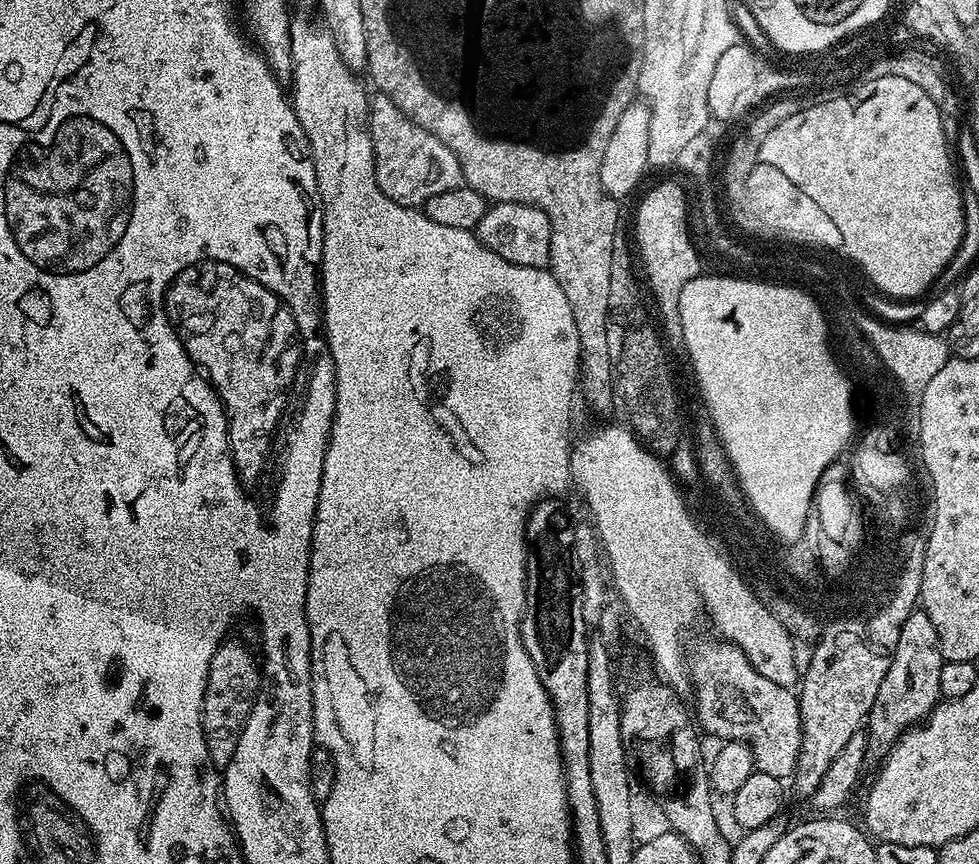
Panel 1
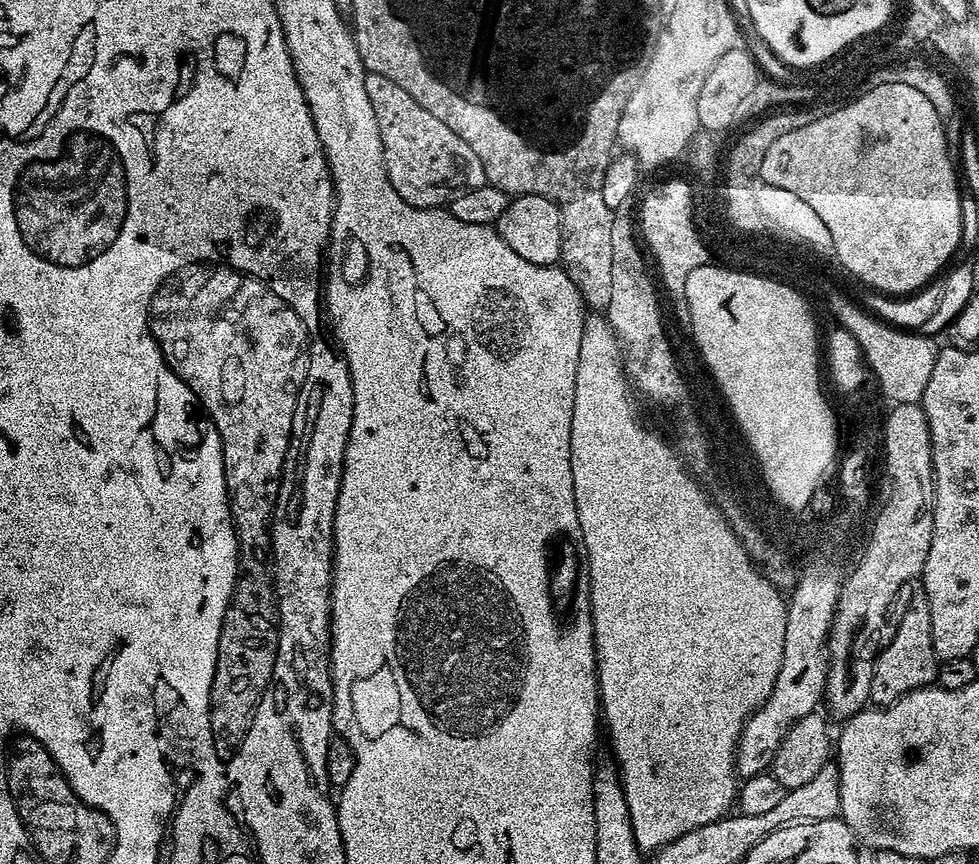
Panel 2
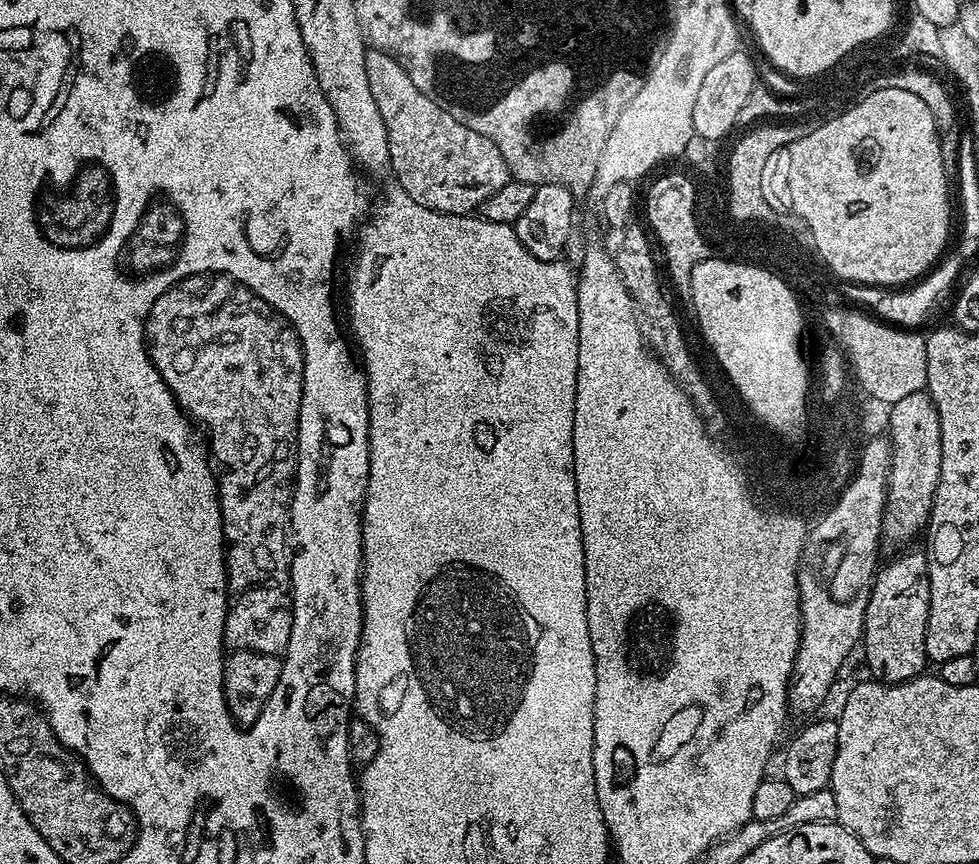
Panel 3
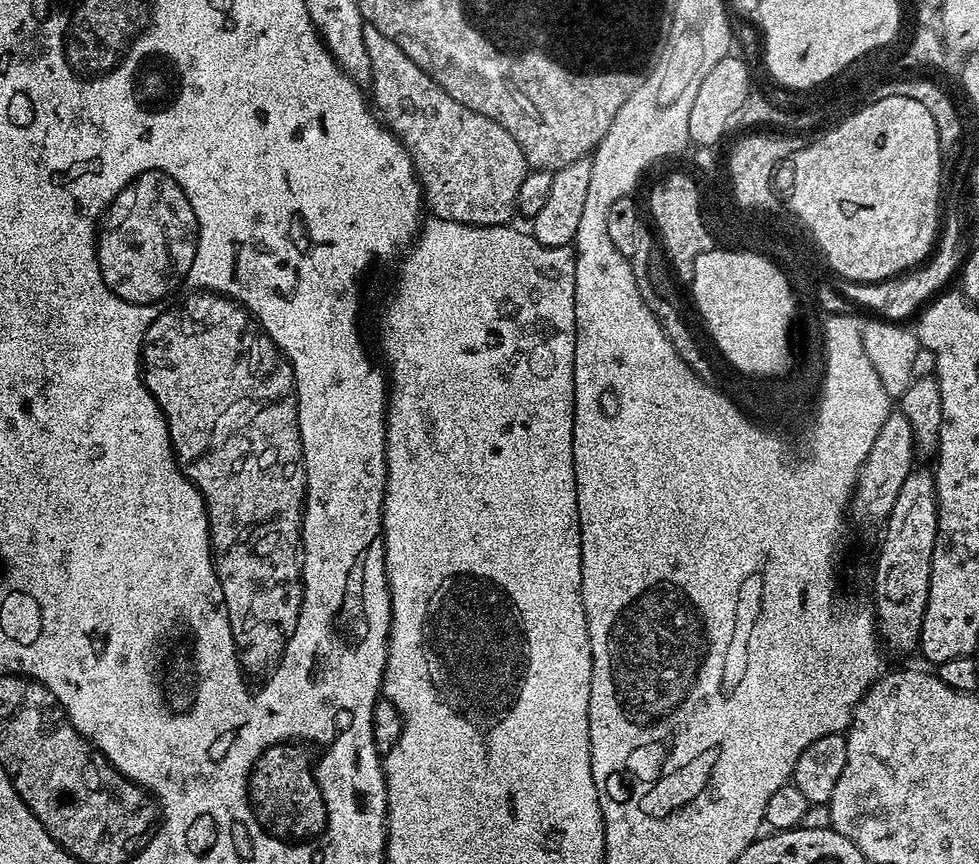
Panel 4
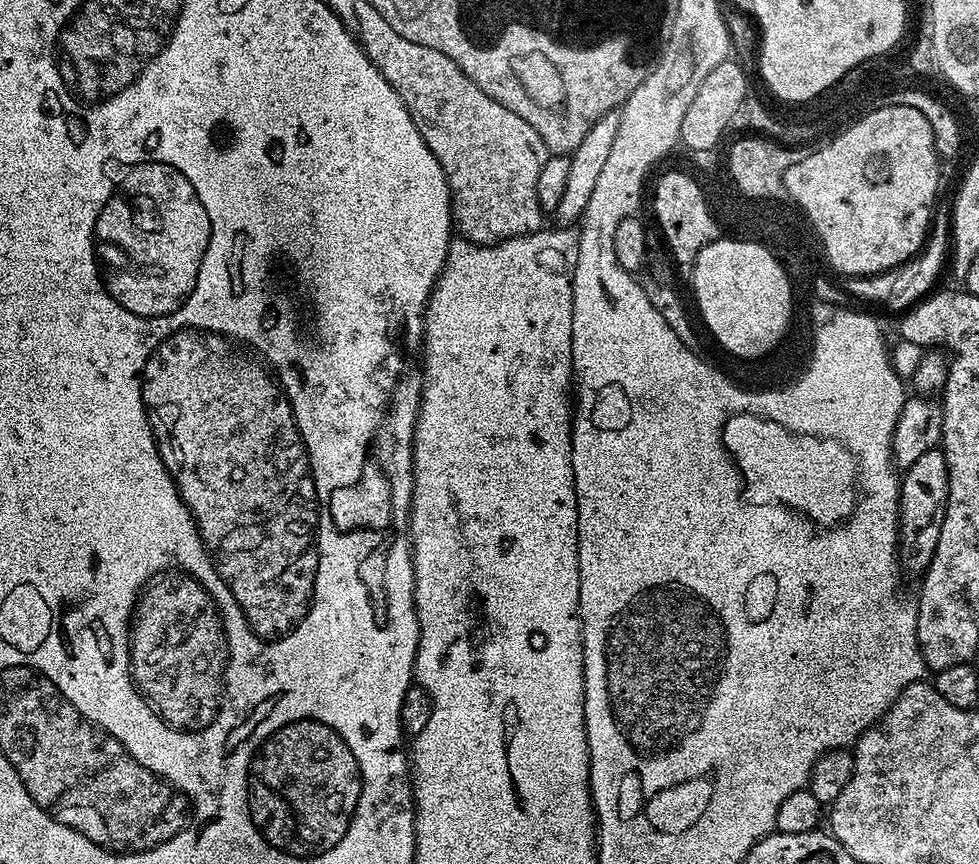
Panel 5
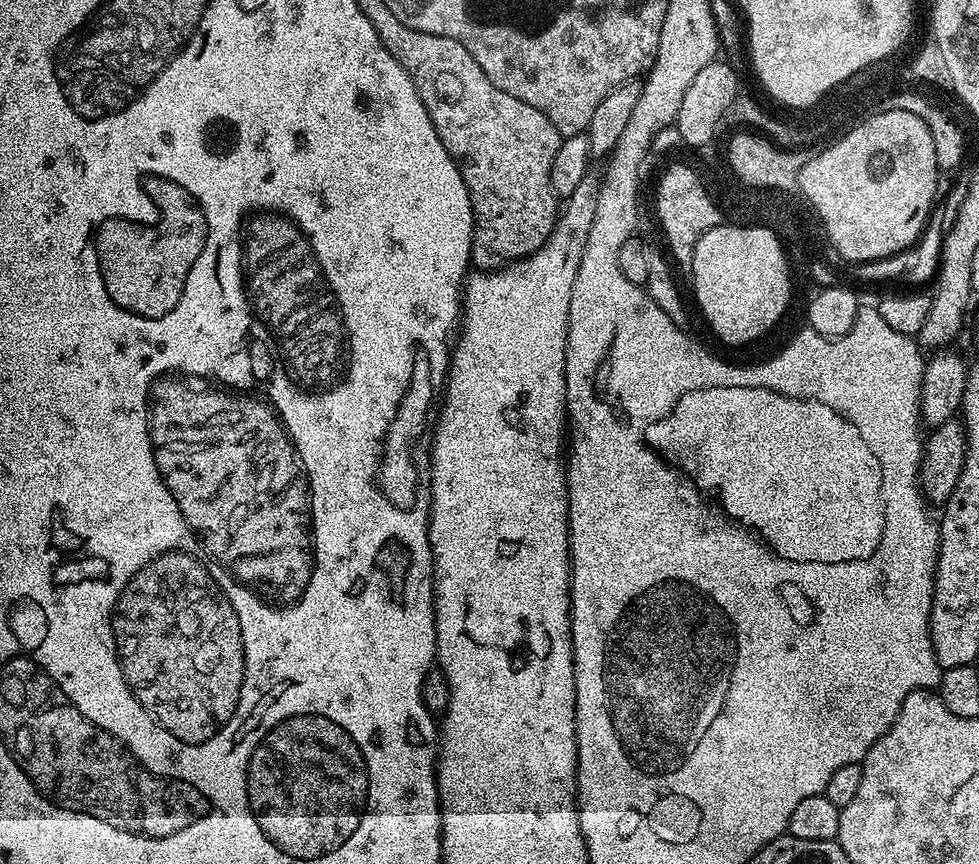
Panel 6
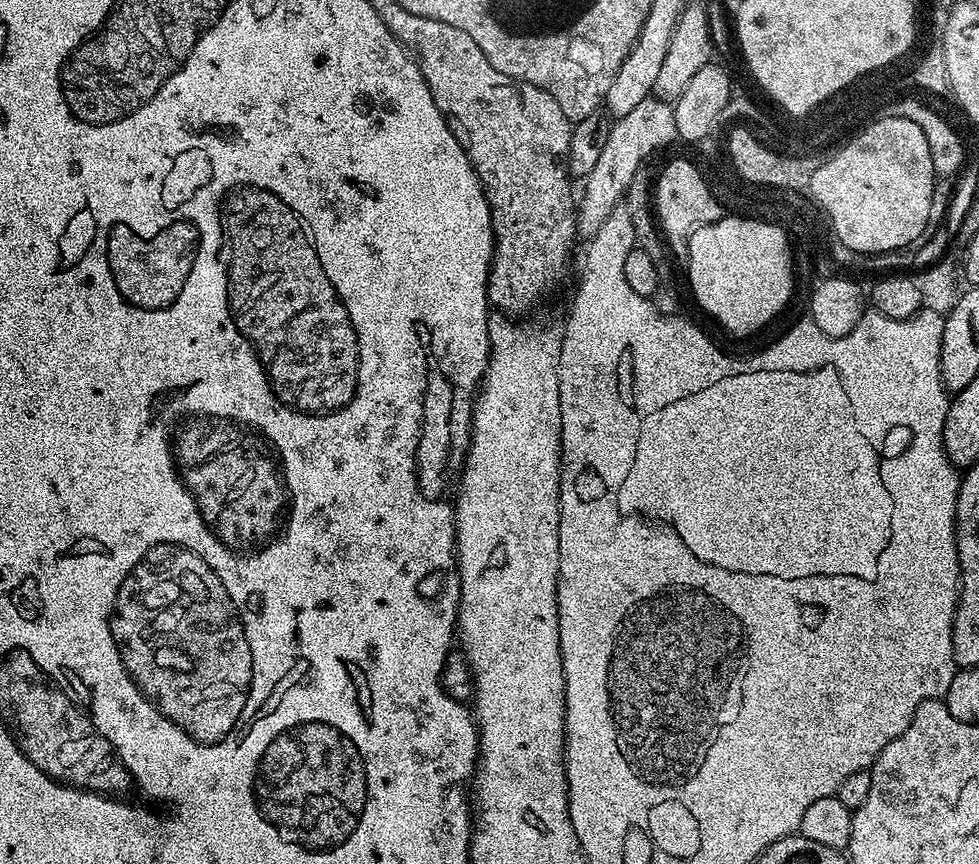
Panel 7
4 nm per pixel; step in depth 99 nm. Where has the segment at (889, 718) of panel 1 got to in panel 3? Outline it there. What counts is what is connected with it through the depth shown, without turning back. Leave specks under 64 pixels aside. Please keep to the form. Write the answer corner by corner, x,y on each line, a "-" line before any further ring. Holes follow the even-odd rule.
904,550
901,556
896,556
888,565
881,567
877,571
876,579
872,581
872,593
868,599
866,606
866,614
864,615
864,634
862,637
862,649
864,648
864,660
868,663
871,679
878,680
882,684
900,684
903,680
913,680
916,676
921,675
925,671
924,664
929,663
926,654
926,622
930,618
930,582
928,581
928,553
920,550
920,552
908,552
912,550

